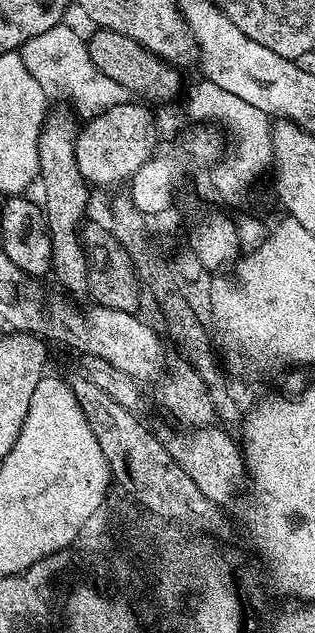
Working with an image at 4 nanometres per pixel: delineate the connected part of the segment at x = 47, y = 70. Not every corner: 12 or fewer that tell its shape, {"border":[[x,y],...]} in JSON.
{"border":[[67,23],[19,50],[48,100],[90,119],[126,104]]}

